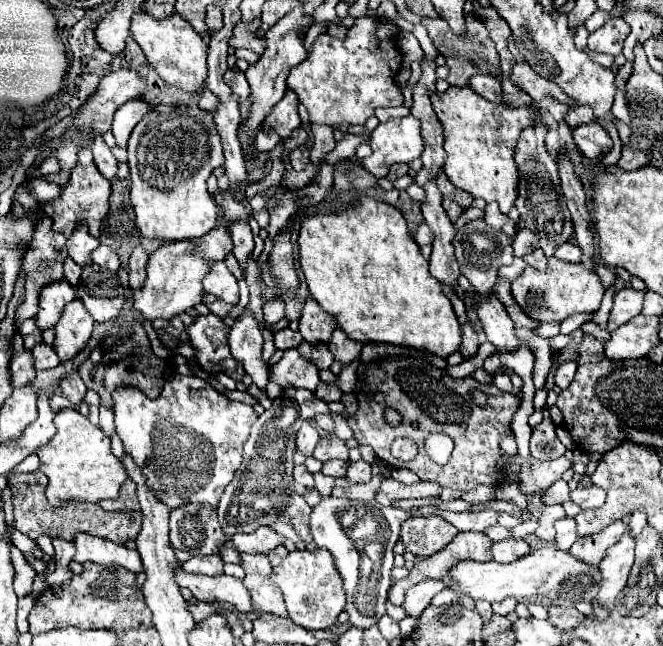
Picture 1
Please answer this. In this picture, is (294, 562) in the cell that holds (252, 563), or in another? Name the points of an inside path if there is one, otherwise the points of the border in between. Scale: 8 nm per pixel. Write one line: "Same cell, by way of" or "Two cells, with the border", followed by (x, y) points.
Two cells, with the border (273, 567), (272, 573), (270, 574), (270, 580), (271, 583), (274, 583), (275, 587), (278, 588), (278, 590), (282, 593), (288, 611), (288, 617)

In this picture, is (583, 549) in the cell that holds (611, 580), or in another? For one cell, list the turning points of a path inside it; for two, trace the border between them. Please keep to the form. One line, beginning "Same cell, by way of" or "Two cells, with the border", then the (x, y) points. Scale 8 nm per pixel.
Two cells, with the border (599, 567), (599, 565), (602, 563), (602, 560), (606, 557), (606, 552), (609, 551), (611, 547), (614, 547), (621, 540), (621, 537), (627, 531)

